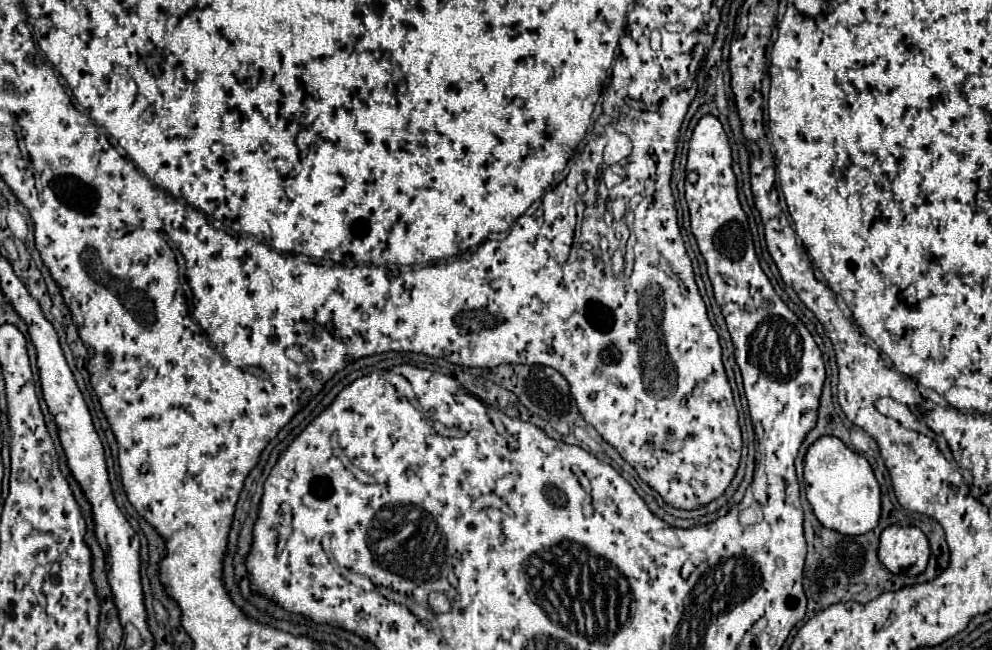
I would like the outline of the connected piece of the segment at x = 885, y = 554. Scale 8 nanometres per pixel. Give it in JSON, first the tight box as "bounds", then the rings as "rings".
{"bounds":[878,526,930,574],"rings":[[[888,526],[880,536],[878,558],[892,574],[922,574],[930,560],[928,538],[914,526]]]}

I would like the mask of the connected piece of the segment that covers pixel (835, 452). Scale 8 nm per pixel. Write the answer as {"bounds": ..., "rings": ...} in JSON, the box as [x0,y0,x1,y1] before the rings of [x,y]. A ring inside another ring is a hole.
{"bounds":[804,436,880,536],"rings":[[[834,436],[818,438],[806,452],[804,460],[804,486],[806,498],[822,526],[846,534],[860,536],[878,526],[880,520],[880,486],[868,460],[846,448]]]}

